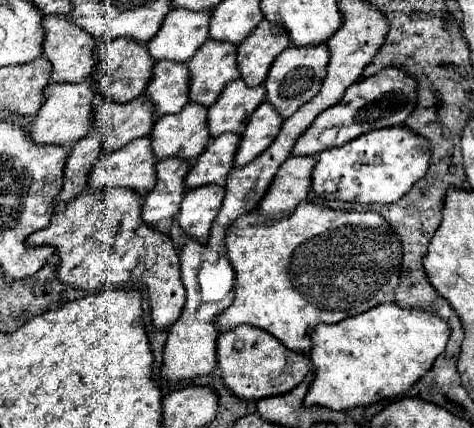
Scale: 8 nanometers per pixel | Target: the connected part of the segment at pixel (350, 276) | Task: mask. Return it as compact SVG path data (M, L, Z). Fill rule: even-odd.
M301 203L287 219L267 221L245 213L227 227L227 259L235 271L235 299L215 317L217 331L229 331L249 323L277 337L287 349L307 355L311 349L309 333L319 323L339 323L339 319L359 315L385 303L397 287L401 269L401 241L387 221L377 213L333 211L315 203Z

